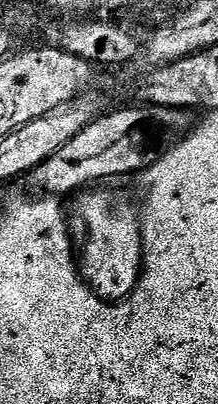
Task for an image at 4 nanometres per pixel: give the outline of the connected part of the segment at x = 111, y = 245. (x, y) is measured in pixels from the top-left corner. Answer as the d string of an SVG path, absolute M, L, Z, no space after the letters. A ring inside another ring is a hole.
M86 189L75 198L81 242L85 245L85 251L79 254L79 269L101 299L114 303L128 298L141 277L141 220L138 207L133 207L123 195L101 189Z

